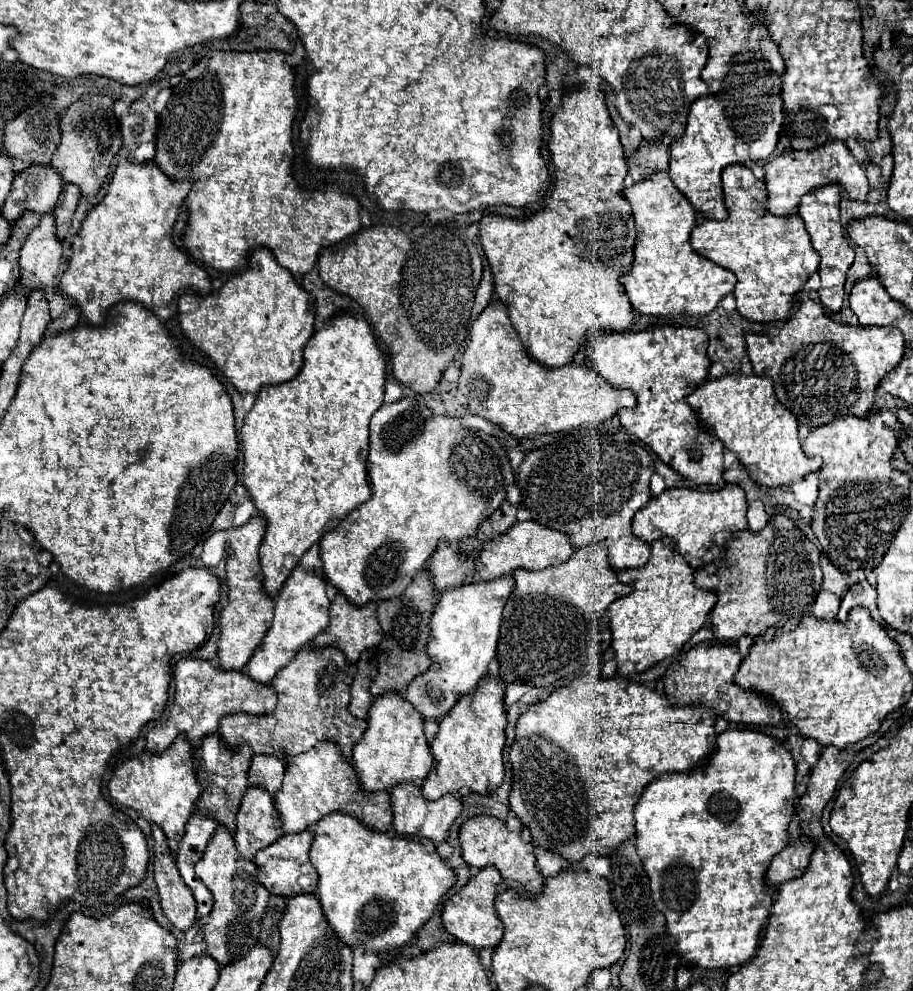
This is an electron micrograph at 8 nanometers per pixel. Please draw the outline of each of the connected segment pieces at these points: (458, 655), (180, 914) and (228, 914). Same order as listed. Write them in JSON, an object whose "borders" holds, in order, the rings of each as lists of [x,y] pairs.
{"borders":[[[[502,576],[492,582],[450,588],[440,596],[430,618],[430,638],[426,644],[432,664],[426,672],[418,674],[404,692],[404,700],[410,702],[424,720],[442,720],[458,698],[472,694],[480,680],[488,676],[488,664],[496,656],[502,610],[512,588],[514,578]]],[[[152,824],[152,836],[154,836],[154,880],[158,886],[160,906],[164,910],[164,916],[170,920],[174,928],[180,932],[186,932],[192,928],[196,920],[196,900],[188,886],[182,882],[180,872],[176,868],[176,860],[170,854],[168,842],[164,832]]],[[[222,826],[216,828],[212,840],[204,850],[204,856],[198,860],[196,874],[212,892],[214,898],[212,912],[202,926],[204,942],[206,942],[204,954],[212,956],[224,968],[230,962],[244,958],[244,954],[258,944],[260,924],[268,908],[270,892],[258,882],[256,864],[252,860],[244,860],[238,856],[232,834],[228,834],[228,830]]]]}

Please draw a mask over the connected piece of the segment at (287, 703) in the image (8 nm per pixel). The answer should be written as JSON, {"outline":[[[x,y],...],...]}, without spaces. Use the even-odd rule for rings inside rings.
{"outline":[[[304,646],[304,650],[294,656],[294,662],[290,662],[284,670],[278,670],[274,678],[274,690],[278,696],[276,710],[270,716],[226,716],[220,722],[218,736],[230,750],[248,746],[254,754],[284,758],[286,768],[286,756],[302,754],[322,740],[338,744],[342,756],[352,758],[352,748],[366,730],[366,720],[358,720],[348,712],[354,674],[356,666],[346,662],[346,656],[340,650]]]}

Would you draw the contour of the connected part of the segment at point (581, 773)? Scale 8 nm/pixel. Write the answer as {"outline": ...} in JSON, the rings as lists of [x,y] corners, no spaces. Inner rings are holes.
{"outline":[[[594,674],[588,676],[580,676],[574,678],[568,686],[554,690],[544,702],[532,704],[528,708],[528,712],[524,712],[518,718],[516,724],[516,740],[510,748],[510,764],[512,764],[512,774],[514,774],[514,782],[512,782],[512,790],[510,790],[510,810],[516,812],[516,816],[520,818],[522,826],[526,830],[530,830],[532,834],[532,842],[548,852],[560,854],[564,860],[568,862],[582,862],[588,854],[592,852],[600,852],[610,856],[622,842],[626,842],[628,838],[634,836],[634,804],[638,802],[640,794],[644,792],[644,788],[660,774],[666,772],[688,772],[694,770],[706,762],[710,762],[714,750],[716,750],[716,730],[714,730],[714,722],[716,722],[716,712],[712,708],[702,708],[702,706],[674,706],[670,704],[664,696],[658,696],[654,690],[646,688],[644,684],[632,684],[624,678],[600,678]]]}

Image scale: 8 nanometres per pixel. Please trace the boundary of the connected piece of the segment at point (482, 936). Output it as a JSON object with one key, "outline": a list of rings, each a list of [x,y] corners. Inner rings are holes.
{"outline":[[[494,866],[482,868],[466,886],[462,886],[454,896],[450,896],[444,902],[442,910],[442,922],[444,928],[462,944],[472,946],[474,950],[484,950],[484,948],[496,948],[502,940],[504,926],[496,916],[494,910],[494,898],[496,898],[496,888],[502,884],[502,876]]]}

